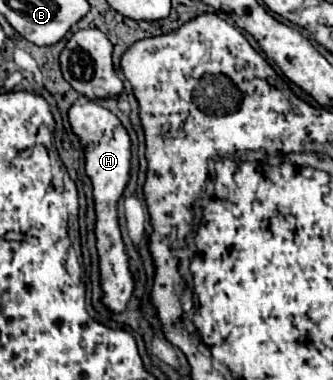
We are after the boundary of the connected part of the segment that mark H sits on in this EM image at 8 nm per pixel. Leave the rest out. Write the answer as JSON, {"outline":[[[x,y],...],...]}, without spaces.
{"outline":[[[93,100],[77,102],[69,110],[69,122],[73,132],[81,138],[85,146],[87,158],[87,174],[93,182],[95,194],[95,212],[97,212],[97,252],[99,252],[99,268],[101,268],[101,286],[103,286],[103,304],[113,312],[123,312],[127,302],[133,296],[135,280],[129,266],[129,256],[125,252],[119,218],[117,218],[117,202],[123,196],[129,178],[131,178],[131,138],[123,128],[121,120],[109,112],[107,108],[99,106]]]}

